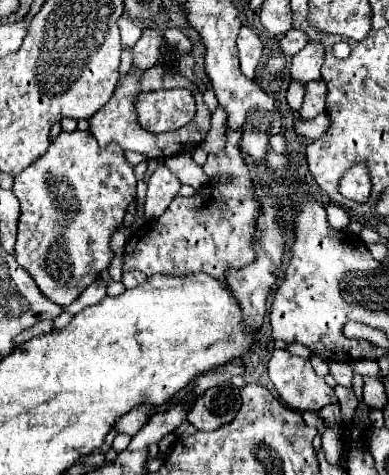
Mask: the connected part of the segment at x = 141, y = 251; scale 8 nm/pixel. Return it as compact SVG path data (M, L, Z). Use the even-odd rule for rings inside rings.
M226 126L226 144L220 152L208 154L208 160L204 164L206 176L210 182L202 186L192 198L182 198L174 196L166 212L156 218L144 222L128 240L124 248L124 270L142 270L146 276L154 274L190 274L190 272L206 272L212 278L218 278L224 282L224 270L226 268L242 268L248 266L254 260L254 250L252 250L252 234L256 230L256 218L260 214L260 206L254 200L254 184L250 180L248 166L244 162L242 150L240 150L240 140L242 132L230 132ZM218 176L230 176L226 184L218 184Z

